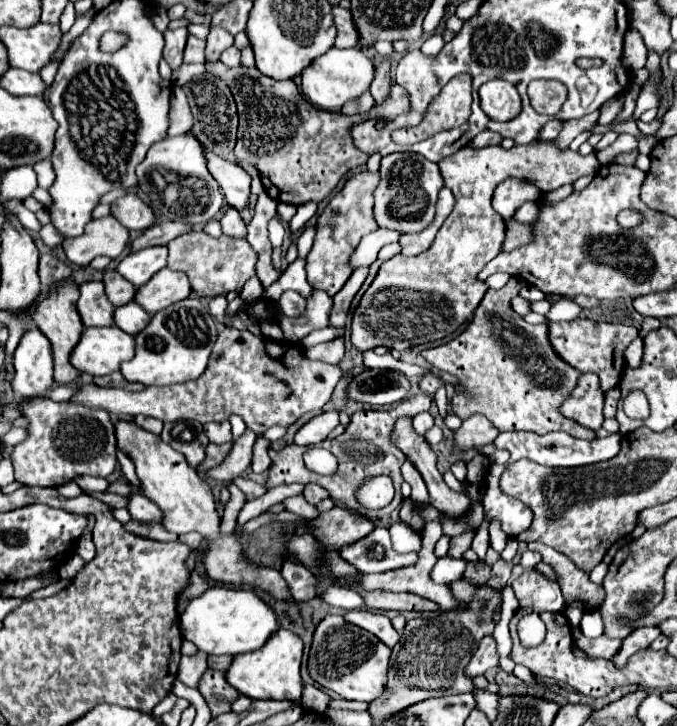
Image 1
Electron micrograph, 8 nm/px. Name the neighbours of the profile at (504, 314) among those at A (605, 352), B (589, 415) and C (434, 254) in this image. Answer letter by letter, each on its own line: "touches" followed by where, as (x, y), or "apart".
A: touches (557, 354)
B: touches (570, 418)
C: touches (478, 304)

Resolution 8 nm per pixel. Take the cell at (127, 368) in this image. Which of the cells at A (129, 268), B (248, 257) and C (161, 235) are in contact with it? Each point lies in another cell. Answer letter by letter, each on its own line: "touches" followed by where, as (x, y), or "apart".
A: apart
B: touches (198, 296)
C: apart

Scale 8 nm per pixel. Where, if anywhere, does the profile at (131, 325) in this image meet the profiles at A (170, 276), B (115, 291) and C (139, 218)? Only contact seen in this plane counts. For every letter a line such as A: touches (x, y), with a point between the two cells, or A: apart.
A: touches (141, 307)
B: touches (124, 304)
C: apart

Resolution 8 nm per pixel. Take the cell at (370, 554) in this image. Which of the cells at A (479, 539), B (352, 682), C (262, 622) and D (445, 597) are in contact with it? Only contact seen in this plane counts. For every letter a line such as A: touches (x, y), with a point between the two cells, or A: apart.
A: apart
B: apart
C: apart
D: touches (394, 568)

